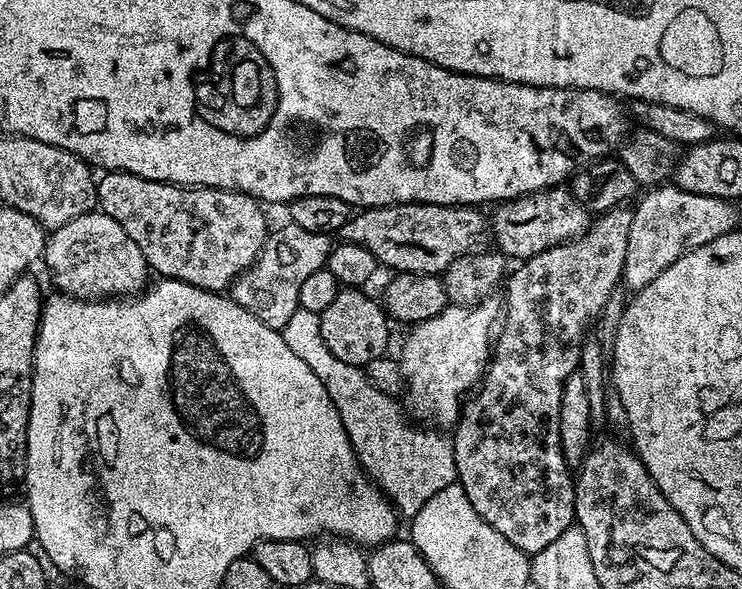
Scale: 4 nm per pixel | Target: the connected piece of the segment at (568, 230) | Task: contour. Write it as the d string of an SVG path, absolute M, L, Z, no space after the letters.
M557 186L555 188L544 188L540 192L532 192L529 196L519 196L516 200L506 200L495 205L494 211L496 213L493 216L490 216L490 232L493 232L496 235L496 244L495 247L499 251L503 252L505 257L513 258L512 256L517 256L517 261L523 262L531 258L531 256L537 256L539 252L544 252L547 248L553 248L559 244L564 244L567 240L574 240L577 236L582 235L582 233L588 229L590 223L590 208L589 205L583 204L576 195L571 192L567 187Z

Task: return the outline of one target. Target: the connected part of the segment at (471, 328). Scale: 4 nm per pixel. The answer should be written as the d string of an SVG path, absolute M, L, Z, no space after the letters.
M489 298L473 308L449 303L442 314L411 325L412 333L405 338L398 359L408 396L406 408L413 421L421 420L419 423L424 426L455 425L466 397L484 379L494 351L494 333L501 320L501 301L499 304L496 298Z

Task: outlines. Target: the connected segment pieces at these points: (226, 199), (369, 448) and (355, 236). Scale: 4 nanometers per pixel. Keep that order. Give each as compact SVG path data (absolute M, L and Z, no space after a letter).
M105 171L101 176L95 181L99 211L114 218L114 222L130 234L130 239L136 243L138 250L142 250L142 258L146 258L149 269L157 277L181 280L207 292L223 293L231 289L233 282L255 262L268 241L270 225L264 217L265 209L261 201L244 192L163 184L157 180L138 178L129 172Z
M300 307L280 333L286 346L321 379L342 418L361 467L403 517L413 517L439 490L457 481L451 437L432 428L417 428L417 431L395 397L378 390L359 365L335 357L323 341L319 313Z
M387 204L381 208L365 208L357 211L355 215L349 219L348 223L342 229L342 236L345 241L357 244L358 246L366 246L366 250L370 250L370 254L374 254L374 258L381 265L384 264L388 268L392 268L393 273L398 272L421 272L422 274L430 274L431 276L443 274L448 267L453 264L459 256L465 256L467 252L473 251L477 247L476 244L480 240L480 235L486 232L486 216L483 216L481 209L476 206L453 206L450 204Z

